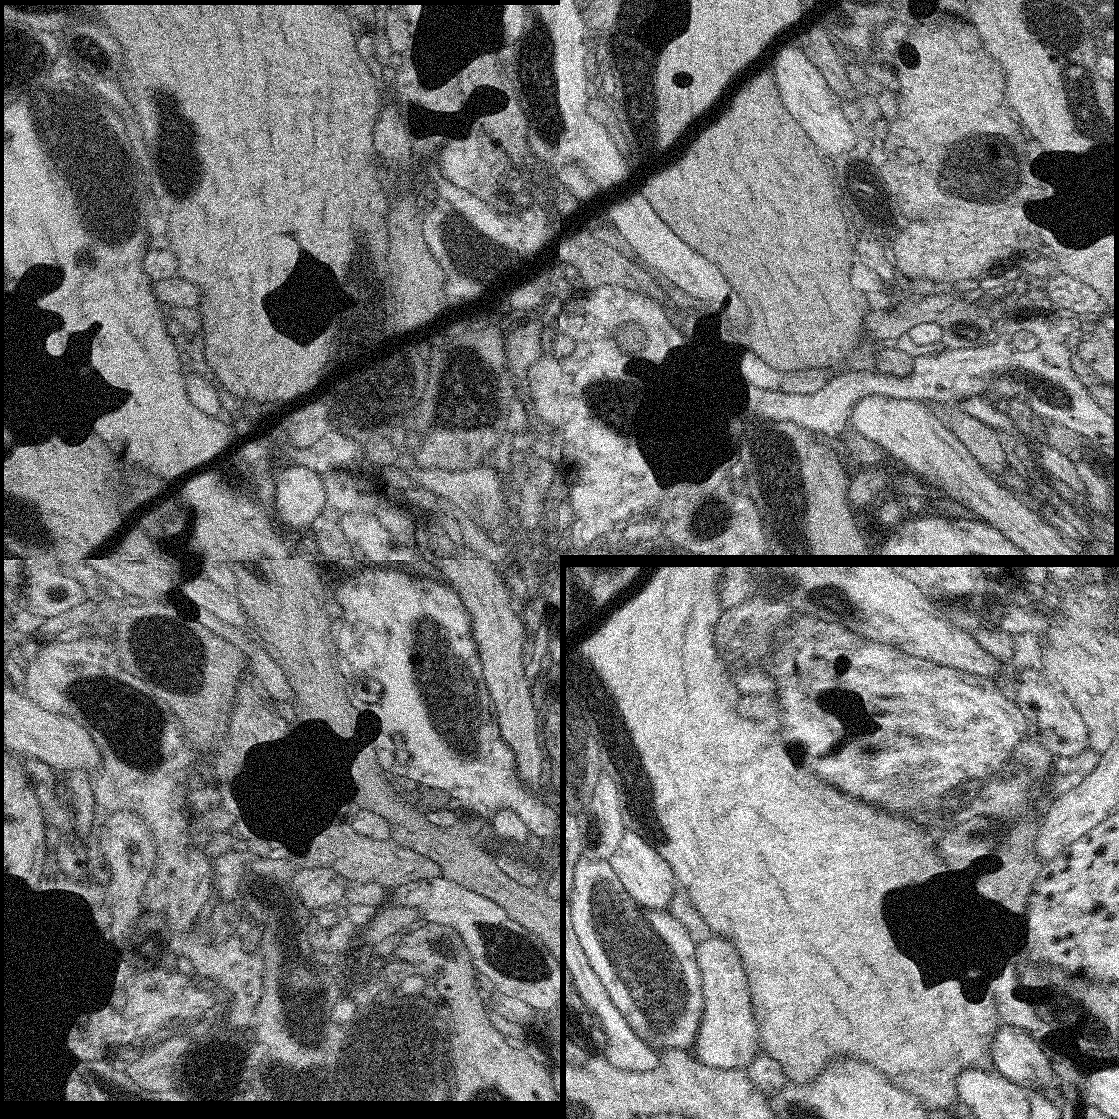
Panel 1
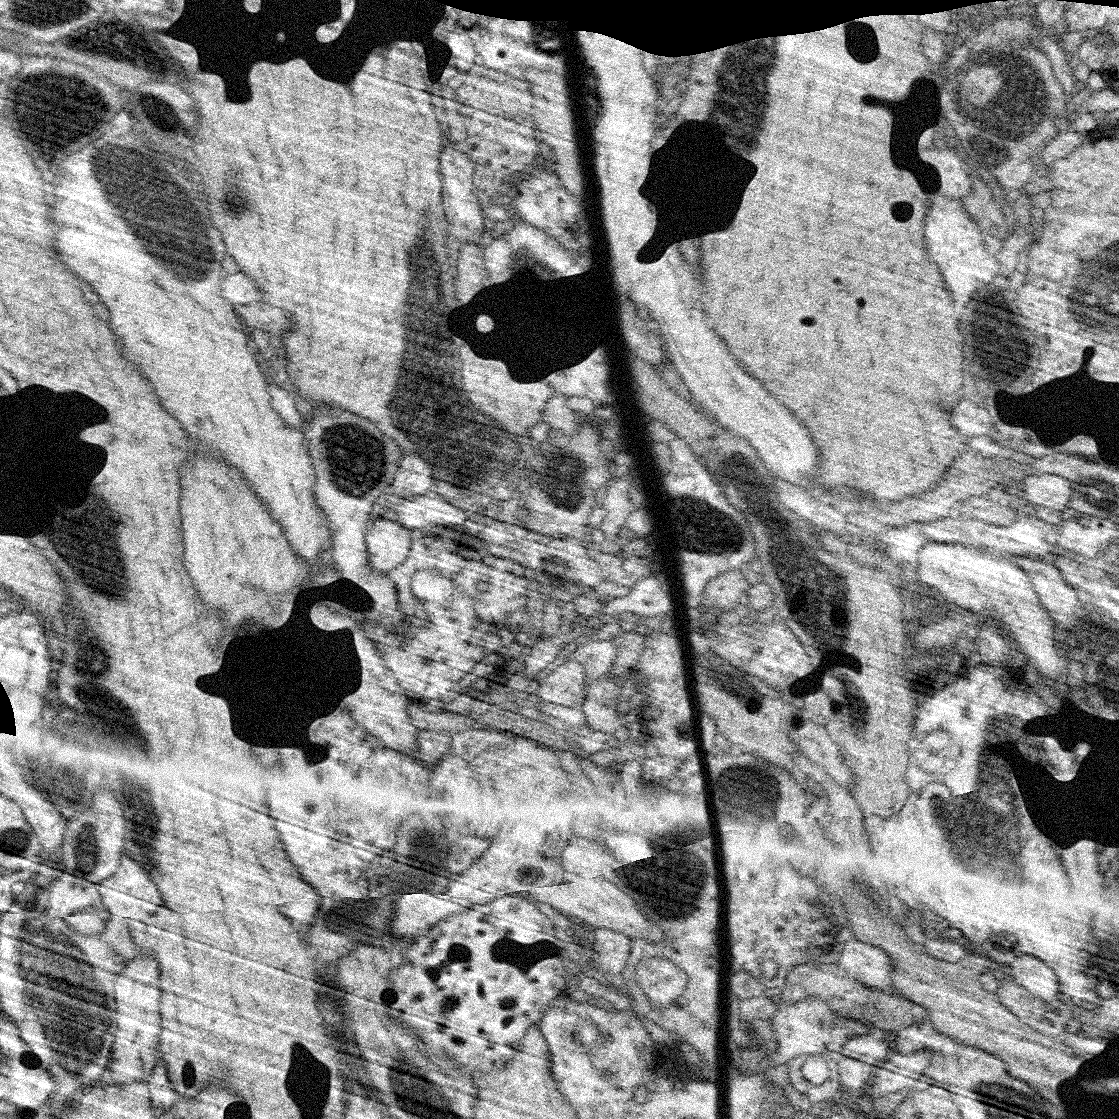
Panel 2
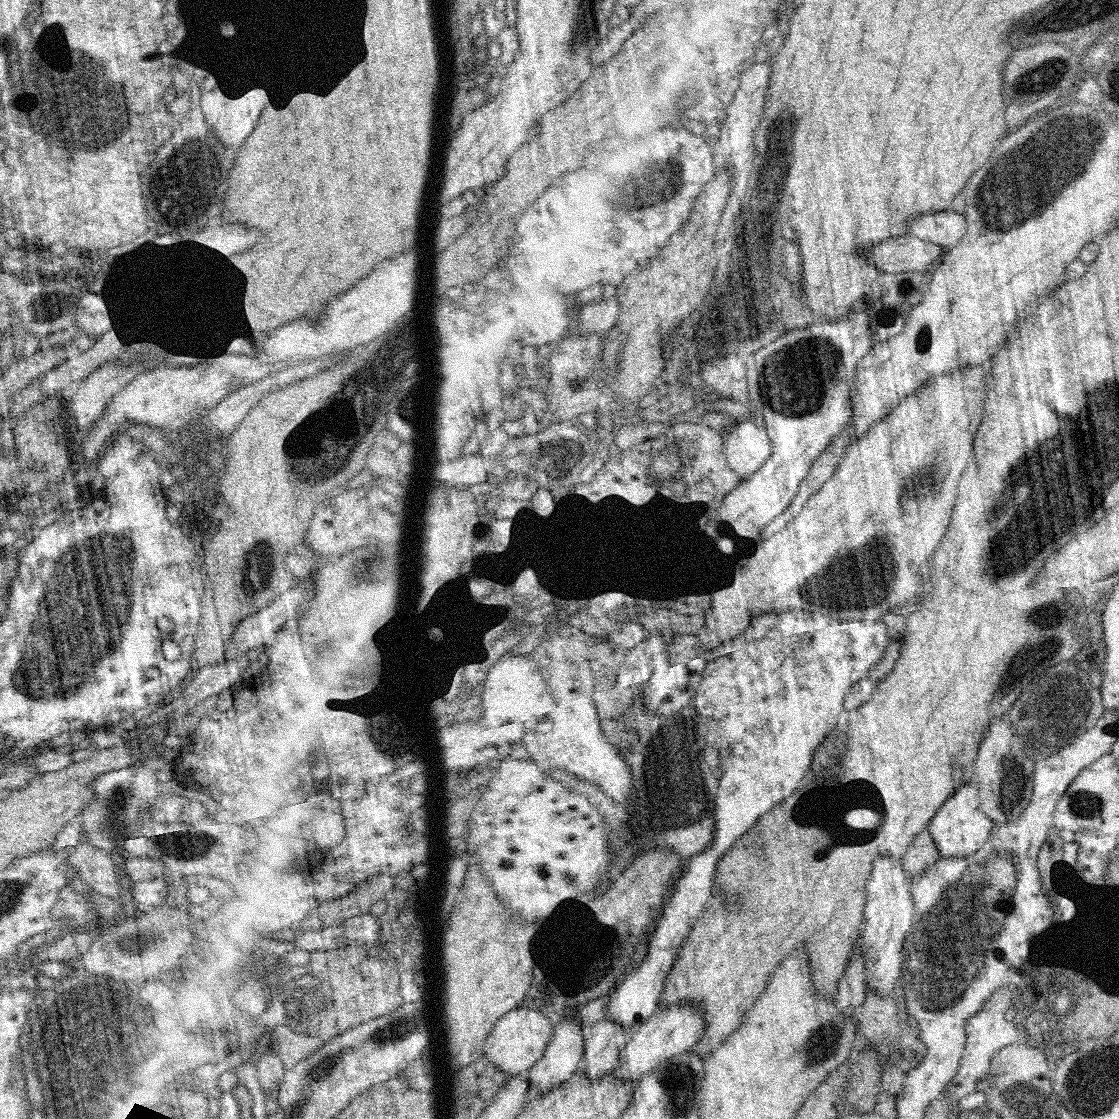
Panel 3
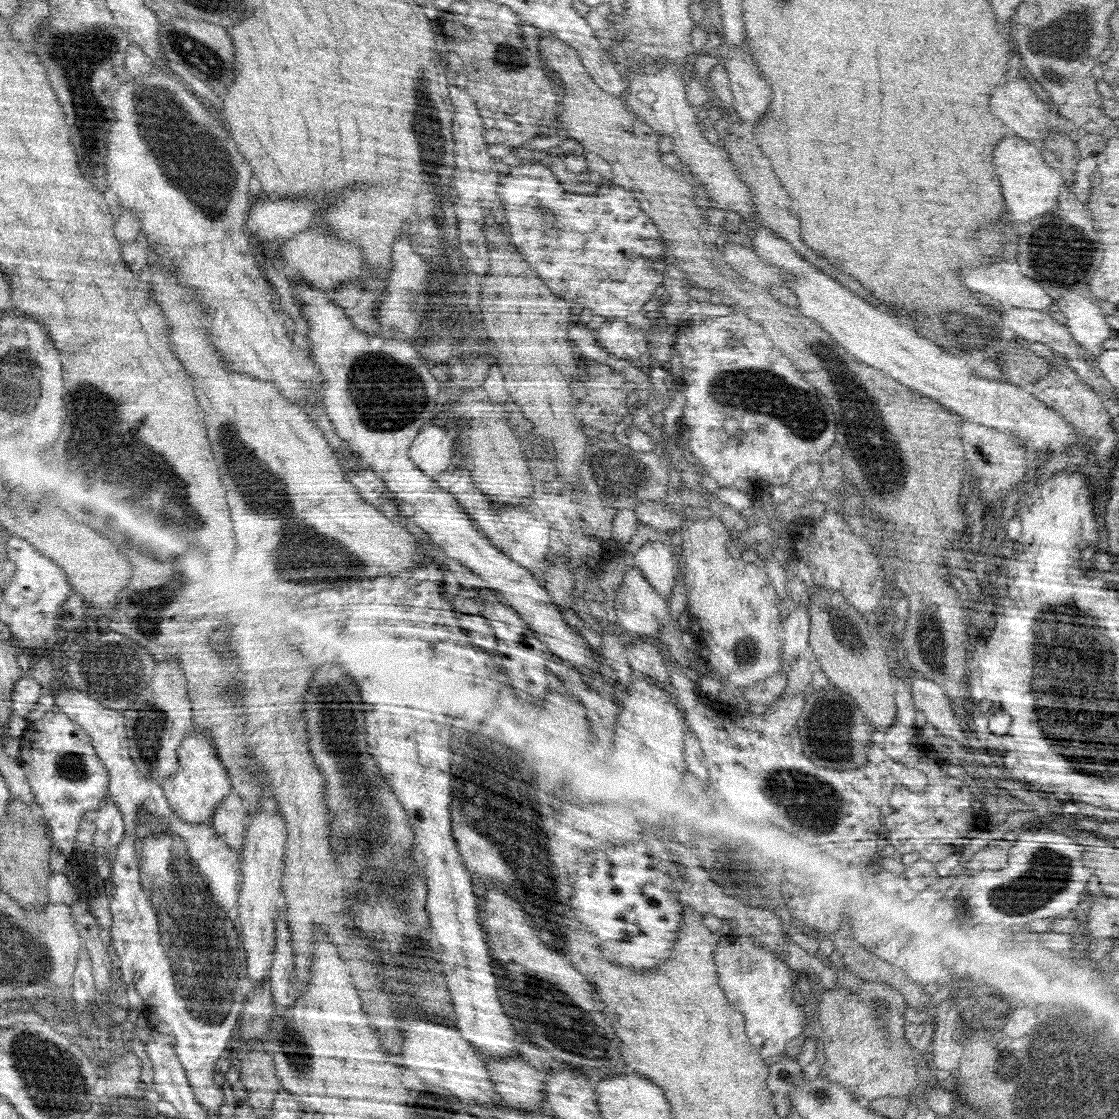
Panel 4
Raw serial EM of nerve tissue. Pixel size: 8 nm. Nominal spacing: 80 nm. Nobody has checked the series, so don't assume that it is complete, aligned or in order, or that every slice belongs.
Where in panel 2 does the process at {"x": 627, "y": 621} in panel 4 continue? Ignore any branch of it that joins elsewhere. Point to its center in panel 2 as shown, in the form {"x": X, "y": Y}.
{"x": 565, "y": 686}

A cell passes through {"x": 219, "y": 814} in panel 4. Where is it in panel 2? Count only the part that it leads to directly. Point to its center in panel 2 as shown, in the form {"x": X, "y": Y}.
{"x": 115, "y": 933}

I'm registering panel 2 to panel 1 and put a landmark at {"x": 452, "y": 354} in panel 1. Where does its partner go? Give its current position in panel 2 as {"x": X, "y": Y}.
{"x": 550, "y": 437}

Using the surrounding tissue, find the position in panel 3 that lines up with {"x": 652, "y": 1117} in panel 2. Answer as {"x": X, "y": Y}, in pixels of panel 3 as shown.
{"x": 411, "y": 955}

